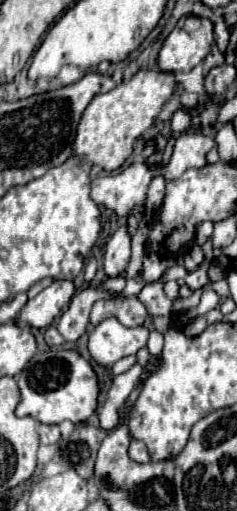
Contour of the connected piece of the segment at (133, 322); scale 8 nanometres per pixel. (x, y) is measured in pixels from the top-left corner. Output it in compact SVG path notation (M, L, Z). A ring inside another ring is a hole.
M127 296L119 300L97 300L93 304L91 312L91 324L97 326L101 320L115 316L123 326L141 326L147 320L147 310L145 306L137 300L137 296Z

